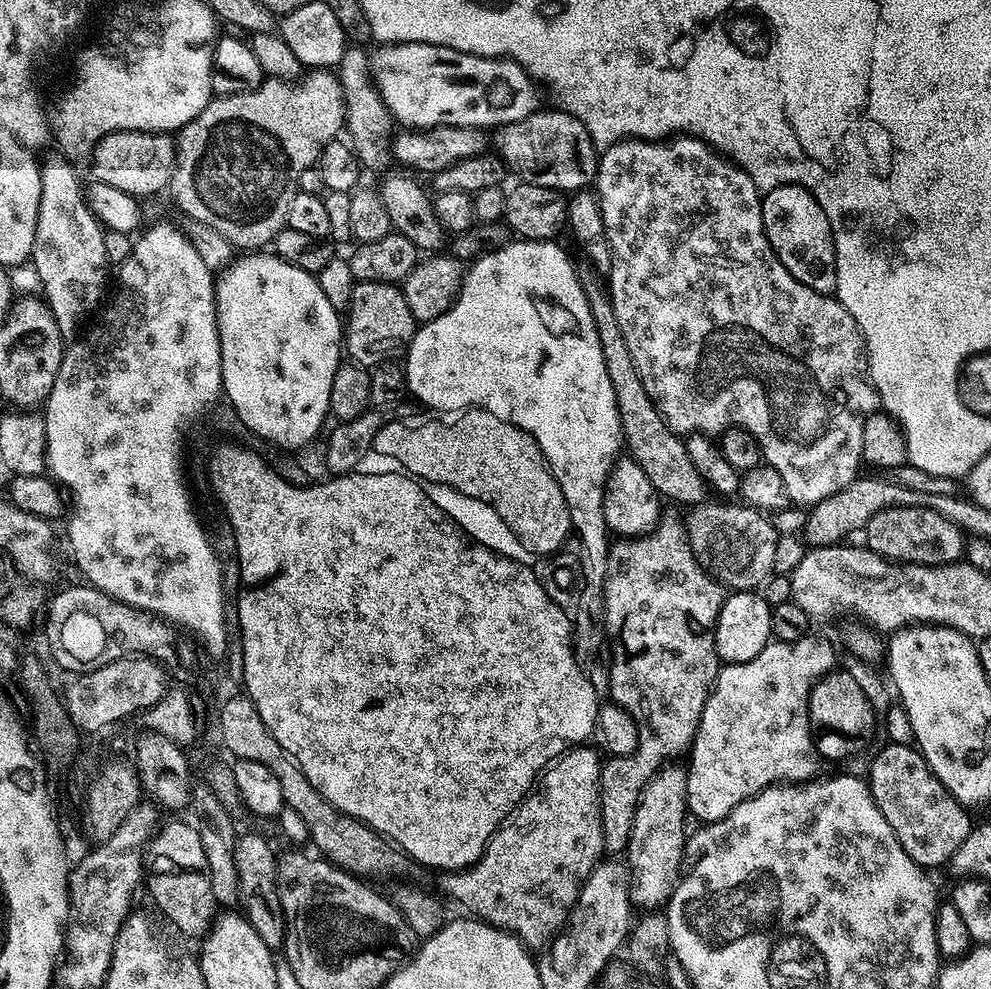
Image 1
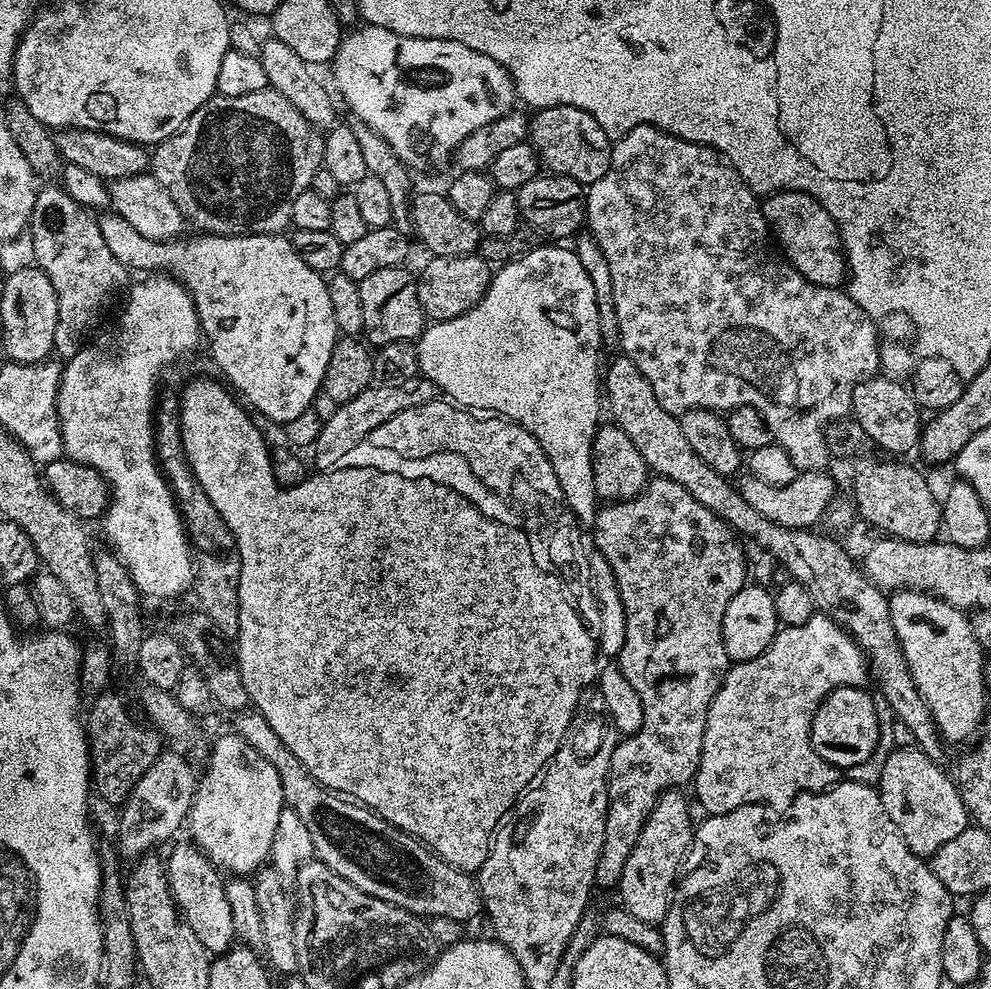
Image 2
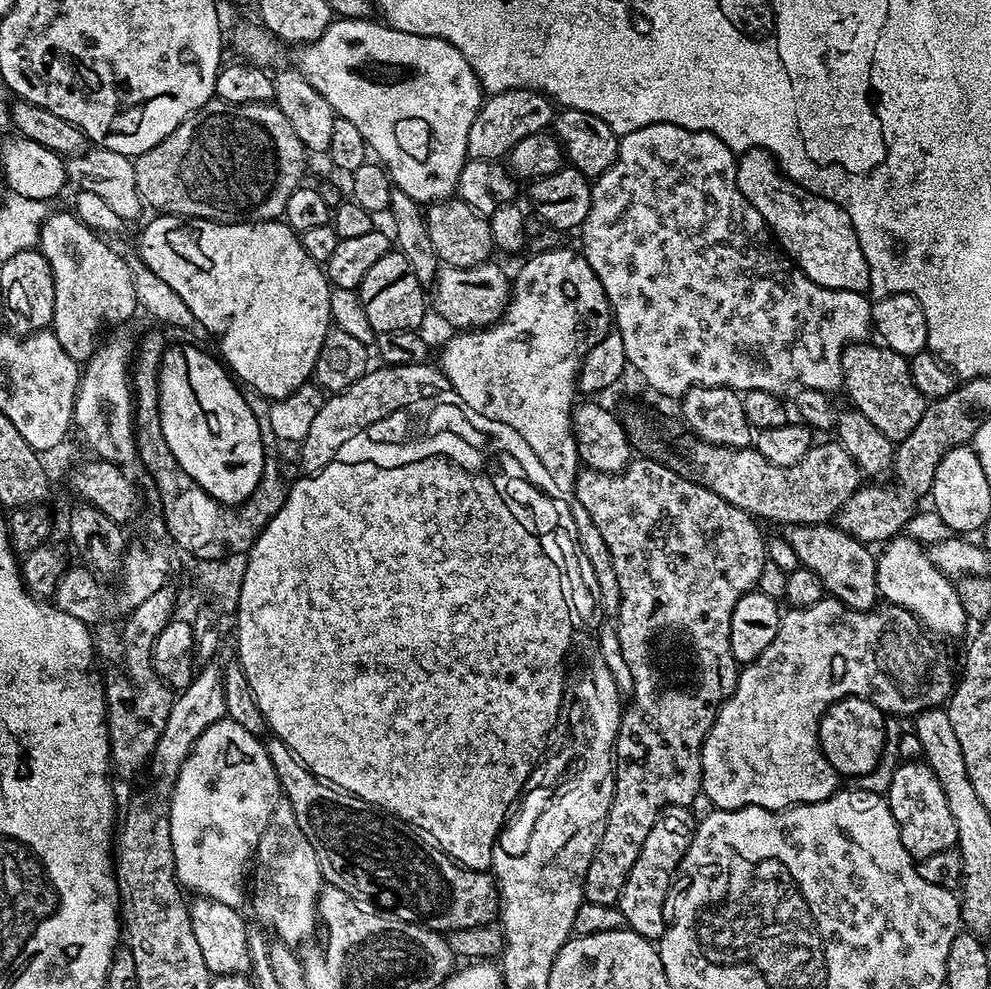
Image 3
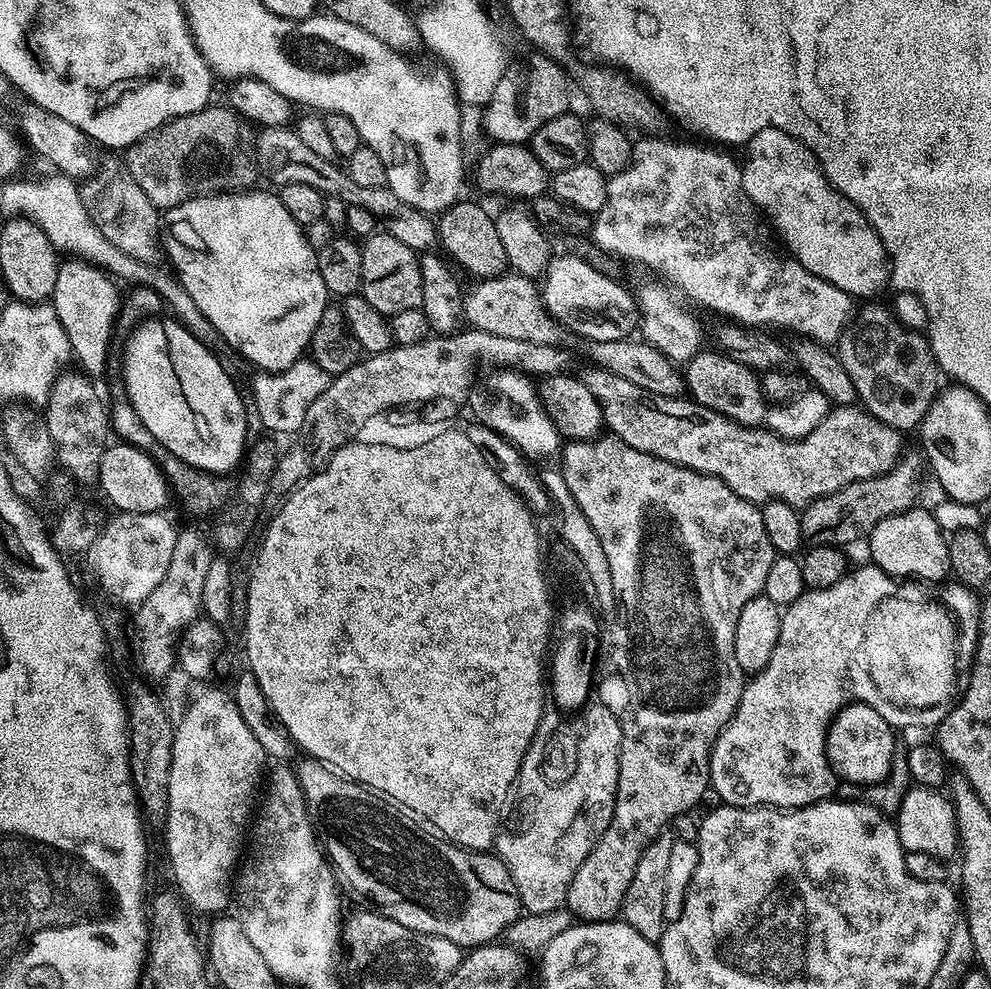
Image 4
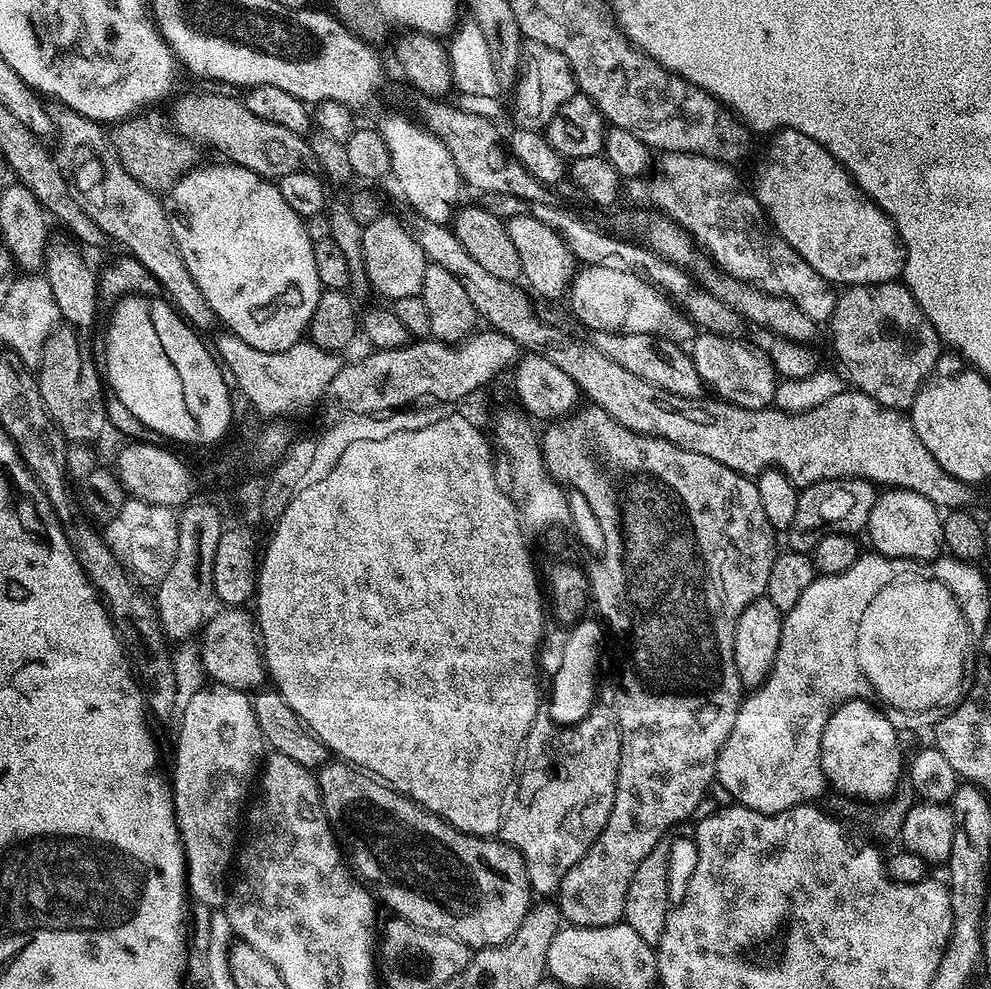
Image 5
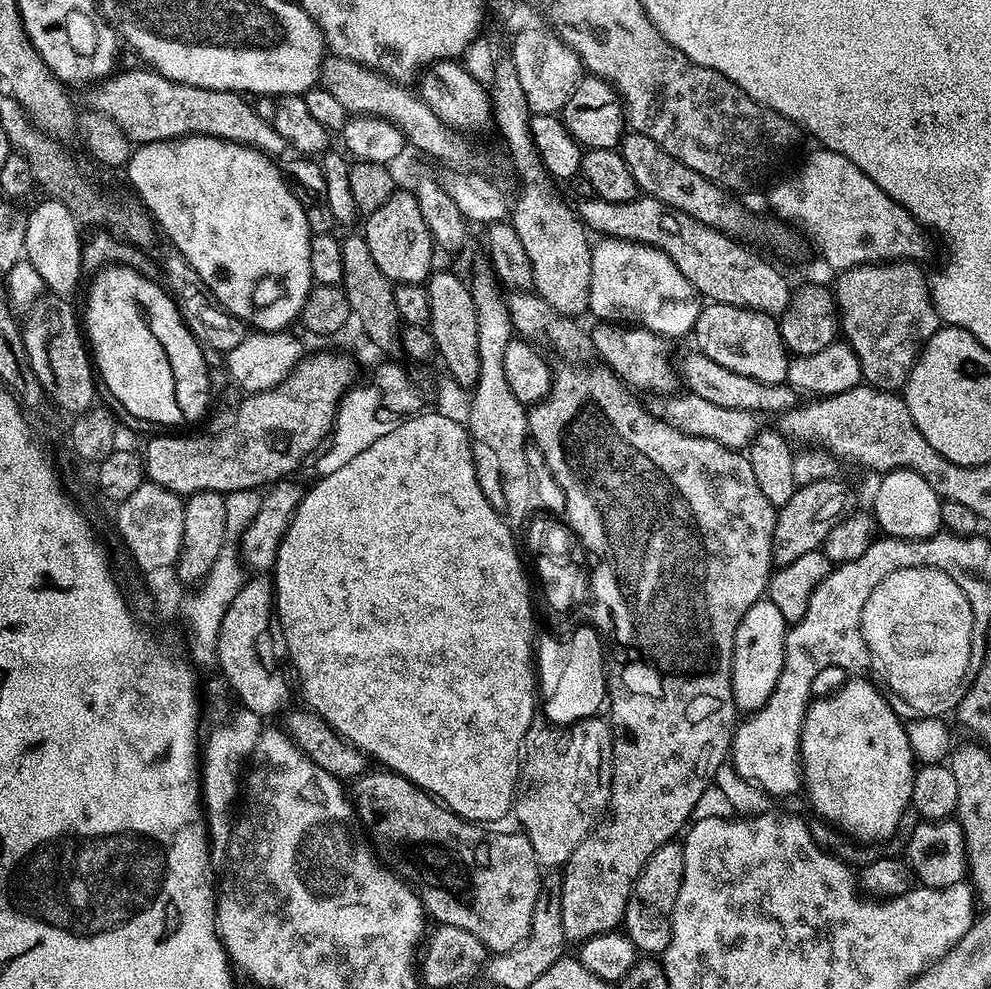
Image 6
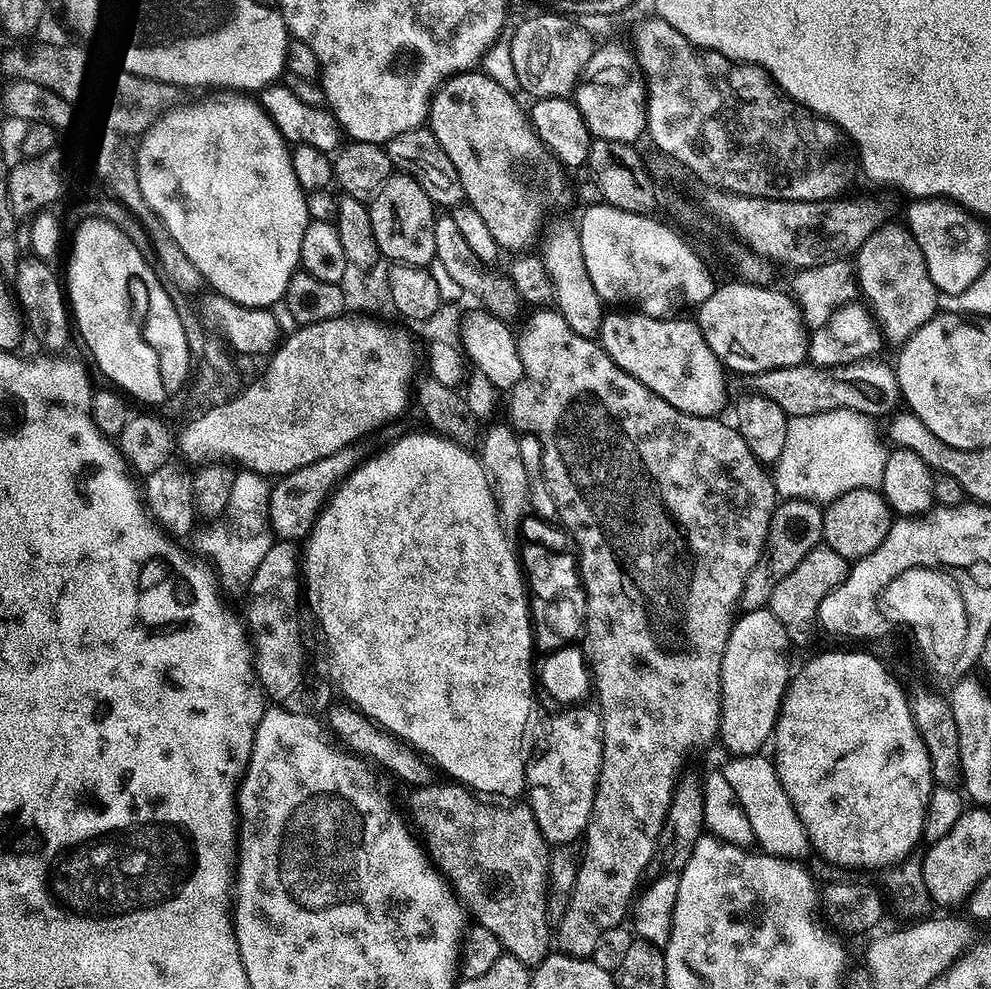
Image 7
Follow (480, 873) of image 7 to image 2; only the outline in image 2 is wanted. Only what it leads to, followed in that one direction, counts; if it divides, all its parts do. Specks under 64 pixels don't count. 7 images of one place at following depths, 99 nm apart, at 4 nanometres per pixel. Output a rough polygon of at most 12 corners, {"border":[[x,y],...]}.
{"border":[[245,710],[315,859],[417,918],[481,915],[469,873],[322,787]]}

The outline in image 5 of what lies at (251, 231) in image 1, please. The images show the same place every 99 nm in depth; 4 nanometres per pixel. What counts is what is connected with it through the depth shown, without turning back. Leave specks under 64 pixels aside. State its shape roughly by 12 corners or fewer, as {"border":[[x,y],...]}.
{"border":[[160,120],[111,129],[133,178],[167,193],[197,163],[197,145]]}

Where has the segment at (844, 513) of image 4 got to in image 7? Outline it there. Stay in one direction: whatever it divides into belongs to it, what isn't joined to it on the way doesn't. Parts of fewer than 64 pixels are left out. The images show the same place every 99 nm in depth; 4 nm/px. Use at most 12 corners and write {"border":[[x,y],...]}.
{"border":[[815,500],[777,503],[762,554],[744,583],[745,609],[824,539]]}

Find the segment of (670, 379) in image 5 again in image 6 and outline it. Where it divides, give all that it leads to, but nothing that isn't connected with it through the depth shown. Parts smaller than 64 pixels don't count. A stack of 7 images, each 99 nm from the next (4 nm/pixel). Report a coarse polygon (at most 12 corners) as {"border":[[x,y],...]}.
{"border":[[691,350],[678,376],[714,406],[763,414],[797,407],[786,382],[763,384]]}

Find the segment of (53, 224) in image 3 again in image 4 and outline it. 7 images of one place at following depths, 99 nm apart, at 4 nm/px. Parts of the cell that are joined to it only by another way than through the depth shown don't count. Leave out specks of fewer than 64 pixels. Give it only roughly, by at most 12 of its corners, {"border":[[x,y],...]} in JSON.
{"border":[[83,258],[61,263],[51,303],[75,363],[97,378],[122,296]]}

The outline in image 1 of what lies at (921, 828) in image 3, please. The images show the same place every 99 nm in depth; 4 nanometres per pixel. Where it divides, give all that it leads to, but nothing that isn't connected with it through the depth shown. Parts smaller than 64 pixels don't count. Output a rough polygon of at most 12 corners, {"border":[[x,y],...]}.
{"border":[[885,743],[866,775],[898,842],[925,870],[972,833],[921,751]]}

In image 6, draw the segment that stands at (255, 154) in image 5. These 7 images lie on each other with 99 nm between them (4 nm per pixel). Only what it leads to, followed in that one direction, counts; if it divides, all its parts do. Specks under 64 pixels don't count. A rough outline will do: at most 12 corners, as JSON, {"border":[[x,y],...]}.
{"border":[[122,70],[91,107],[137,145],[217,136],[273,158],[286,138],[241,93]]}

